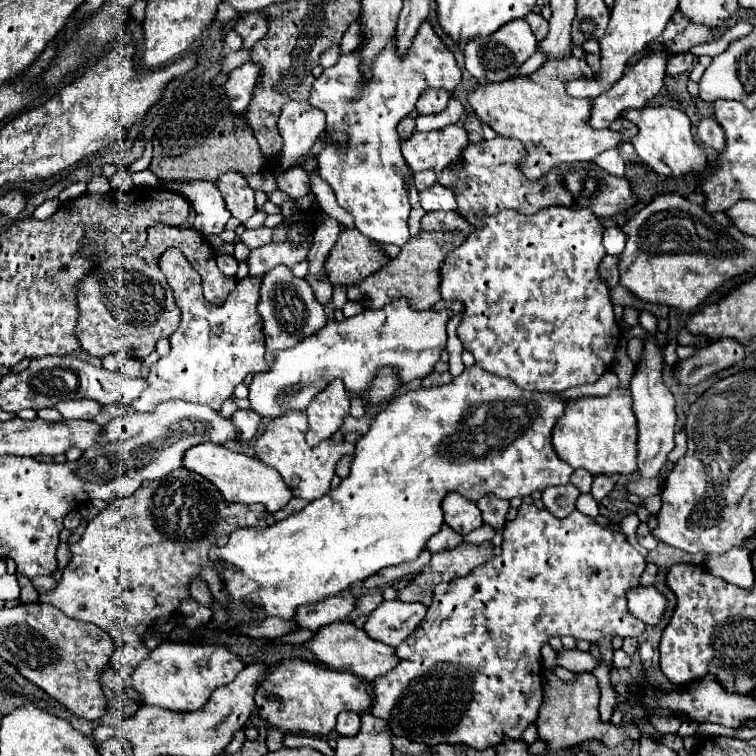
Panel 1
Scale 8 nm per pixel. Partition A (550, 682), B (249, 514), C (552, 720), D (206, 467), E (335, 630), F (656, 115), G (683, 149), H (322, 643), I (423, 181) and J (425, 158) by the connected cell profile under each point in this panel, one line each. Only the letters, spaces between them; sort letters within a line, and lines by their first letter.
A C
B
D
E H
F G
I
J

